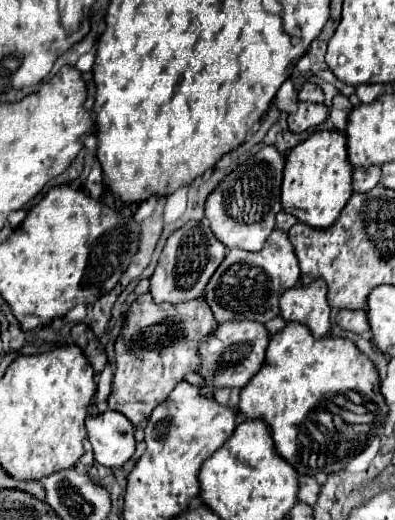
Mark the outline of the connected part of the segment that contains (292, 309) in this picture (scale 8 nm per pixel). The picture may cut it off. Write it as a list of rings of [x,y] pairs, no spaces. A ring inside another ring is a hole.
[[[313,281],[307,287],[293,287],[281,295],[279,309],[281,317],[289,321],[297,321],[309,327],[313,337],[321,339],[327,335],[331,319],[329,319],[329,305],[327,305],[327,285],[325,281]]]

